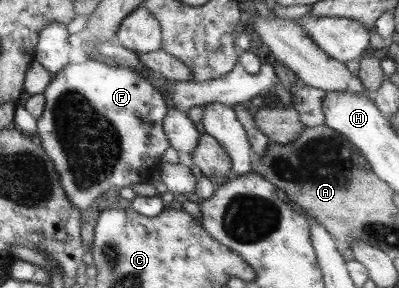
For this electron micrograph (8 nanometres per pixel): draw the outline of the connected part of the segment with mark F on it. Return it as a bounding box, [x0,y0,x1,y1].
[37,58,170,210]

